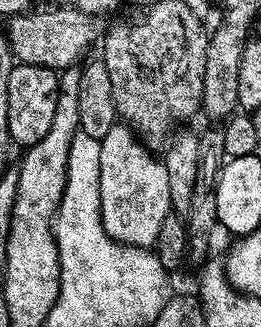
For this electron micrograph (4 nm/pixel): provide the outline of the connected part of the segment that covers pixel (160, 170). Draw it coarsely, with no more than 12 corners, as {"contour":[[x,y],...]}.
{"contour":[[116,122],[101,146],[101,218],[150,249],[172,215],[162,159]]}

